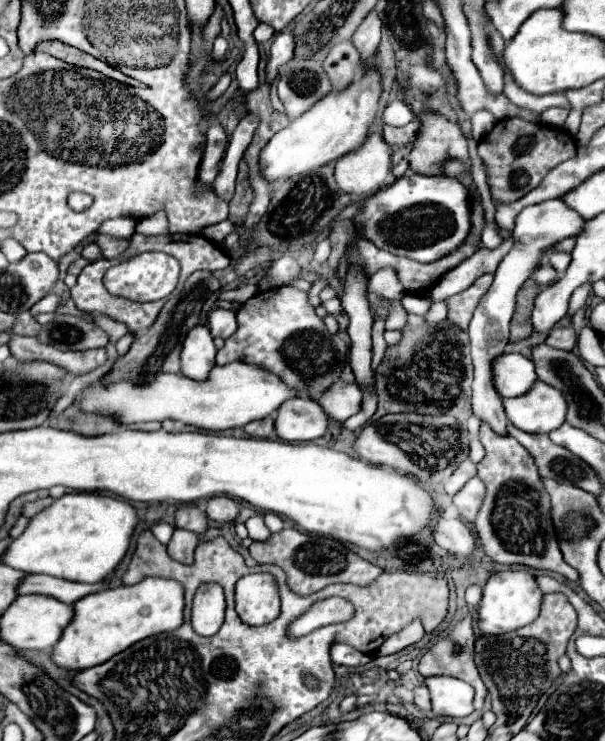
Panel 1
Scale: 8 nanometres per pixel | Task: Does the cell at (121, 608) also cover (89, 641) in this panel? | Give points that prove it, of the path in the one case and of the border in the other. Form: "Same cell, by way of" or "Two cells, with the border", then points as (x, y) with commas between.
Same cell, by way of (86, 638)

